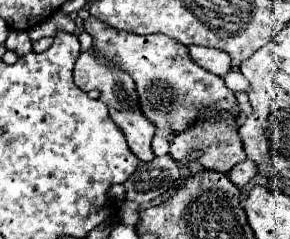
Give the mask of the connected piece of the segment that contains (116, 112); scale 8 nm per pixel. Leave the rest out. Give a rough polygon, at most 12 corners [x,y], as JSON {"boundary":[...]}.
{"boundary":[[94,48],[80,52],[74,82],[98,90],[142,162],[156,126],[128,72]]}

